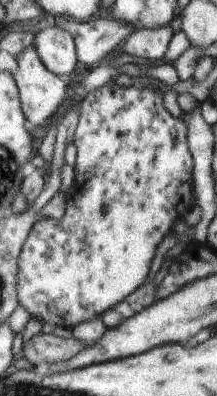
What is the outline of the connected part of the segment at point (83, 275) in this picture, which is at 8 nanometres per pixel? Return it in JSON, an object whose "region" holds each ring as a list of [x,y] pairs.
{"region":[[[146,76],[132,78],[133,83],[130,86],[122,87],[112,80],[100,88],[90,91],[84,97],[81,103],[79,125],[73,141],[76,147],[74,165],[76,183],[71,188],[67,213],[60,220],[54,218],[39,219],[23,246],[21,256],[19,256],[18,298],[20,304],[25,306],[32,313],[32,317],[35,317],[41,323],[49,322],[56,326],[63,325],[72,329],[75,325],[79,325],[81,321],[89,321],[93,318],[101,319],[107,309],[115,307],[145,283],[147,275],[151,273],[151,265],[153,265],[153,259],[155,259],[159,245],[163,243],[163,239],[167,235],[172,233],[173,226],[180,218],[183,218],[183,214],[190,211],[198,203],[194,176],[196,165],[190,150],[190,137],[183,115],[179,118],[173,117],[167,111],[165,103],[163,103],[164,92],[155,88],[156,80]]]}

